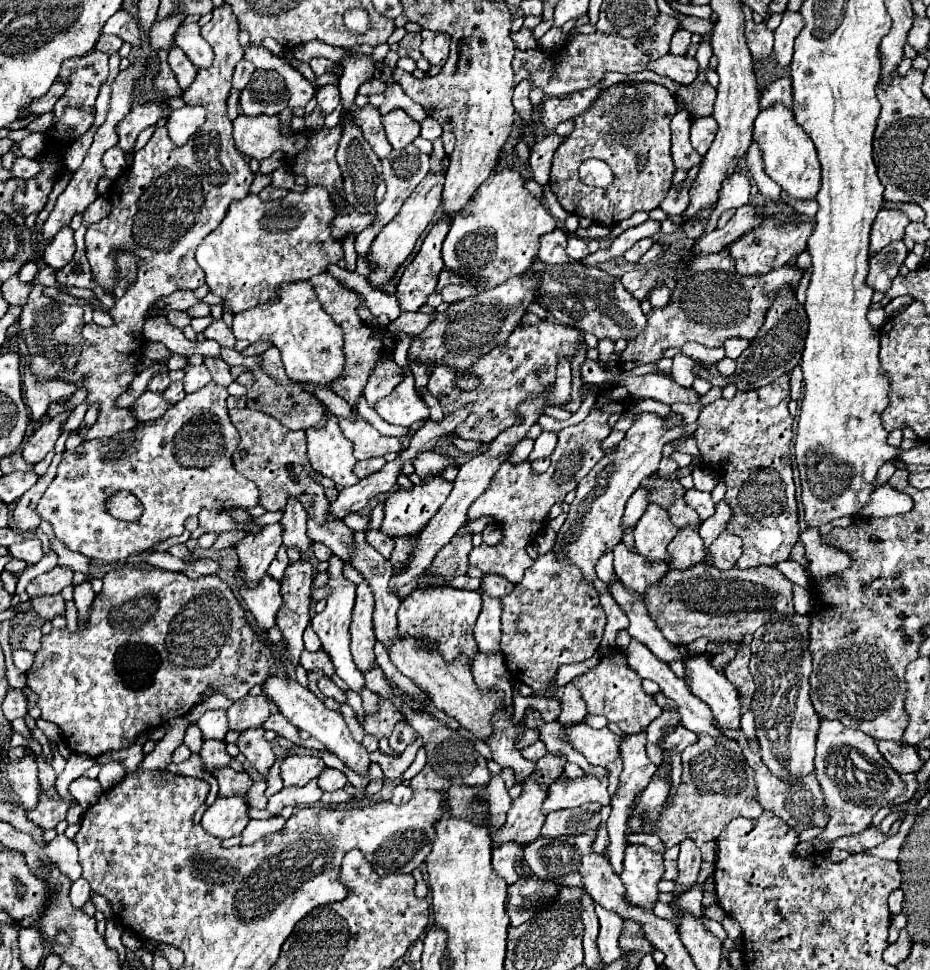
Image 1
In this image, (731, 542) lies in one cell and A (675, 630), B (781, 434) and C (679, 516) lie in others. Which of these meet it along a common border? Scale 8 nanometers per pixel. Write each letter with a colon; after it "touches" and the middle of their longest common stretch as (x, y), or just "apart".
A: touches (723, 569)
B: touches (741, 544)
C: apart

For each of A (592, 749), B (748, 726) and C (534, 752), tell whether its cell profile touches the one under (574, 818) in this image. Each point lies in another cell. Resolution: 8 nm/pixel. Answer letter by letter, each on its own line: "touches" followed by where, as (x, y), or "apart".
A: apart
B: apart
C: apart

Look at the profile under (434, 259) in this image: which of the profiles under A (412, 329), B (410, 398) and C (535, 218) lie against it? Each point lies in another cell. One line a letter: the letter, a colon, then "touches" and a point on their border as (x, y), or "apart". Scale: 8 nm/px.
A: touches (409, 310)
B: apart
C: touches (442, 243)

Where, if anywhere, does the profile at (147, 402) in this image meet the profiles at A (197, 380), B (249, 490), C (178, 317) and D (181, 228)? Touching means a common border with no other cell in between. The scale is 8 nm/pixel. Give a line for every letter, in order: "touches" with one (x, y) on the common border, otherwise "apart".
A: apart
B: touches (158, 417)
C: apart
D: touches (134, 416)

